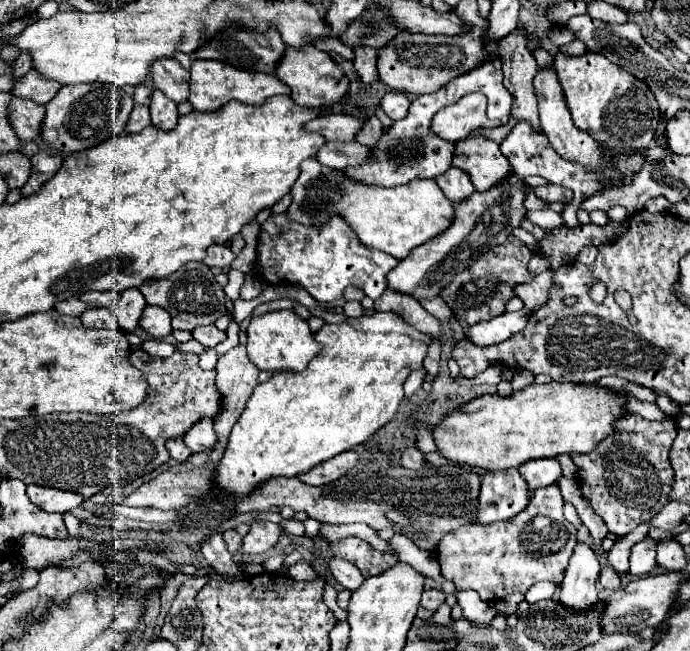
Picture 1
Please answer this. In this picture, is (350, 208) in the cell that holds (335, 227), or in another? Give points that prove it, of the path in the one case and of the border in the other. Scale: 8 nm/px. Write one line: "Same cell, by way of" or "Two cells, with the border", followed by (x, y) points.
Two cells, with the border (308, 227), (309, 225), (325, 224), (331, 215), (340, 215), (361, 240)

